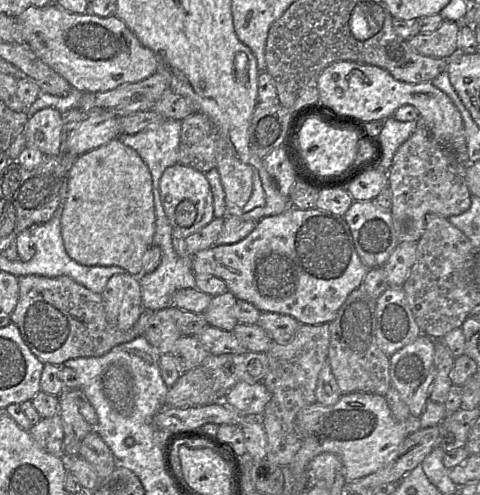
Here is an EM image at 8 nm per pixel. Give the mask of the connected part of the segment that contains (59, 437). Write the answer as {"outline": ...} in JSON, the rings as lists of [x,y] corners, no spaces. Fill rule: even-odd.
{"outline":[[[59,414],[43,418],[28,430],[37,445],[47,453],[56,456],[63,454],[63,426]]]}

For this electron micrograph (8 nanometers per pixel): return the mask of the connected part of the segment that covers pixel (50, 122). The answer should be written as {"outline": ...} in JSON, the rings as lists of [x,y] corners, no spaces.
{"outline":[[[44,108],[37,111],[28,119],[25,136],[27,147],[39,150],[45,156],[59,155],[65,147],[62,113],[53,108]]]}

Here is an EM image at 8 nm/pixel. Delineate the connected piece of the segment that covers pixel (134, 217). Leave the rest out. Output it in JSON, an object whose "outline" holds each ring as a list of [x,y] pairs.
{"outline":[[[118,138],[77,157],[68,173],[68,192],[61,233],[68,255],[85,266],[118,266],[139,277],[142,258],[154,244],[156,225],[150,170],[139,154]]]}

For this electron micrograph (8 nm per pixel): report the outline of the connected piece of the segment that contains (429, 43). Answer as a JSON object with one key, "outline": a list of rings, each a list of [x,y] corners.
{"outline":[[[443,20],[438,29],[431,33],[419,33],[409,40],[418,53],[433,58],[453,58],[458,49],[458,34],[461,22]]]}

